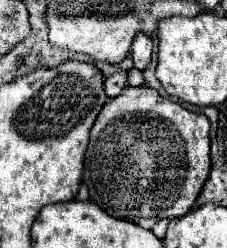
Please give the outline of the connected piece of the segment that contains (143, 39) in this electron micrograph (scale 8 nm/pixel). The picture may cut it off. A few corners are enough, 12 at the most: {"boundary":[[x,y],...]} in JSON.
{"boundary":[[146,32],[136,34],[130,56],[134,68],[146,68],[154,44]]}

